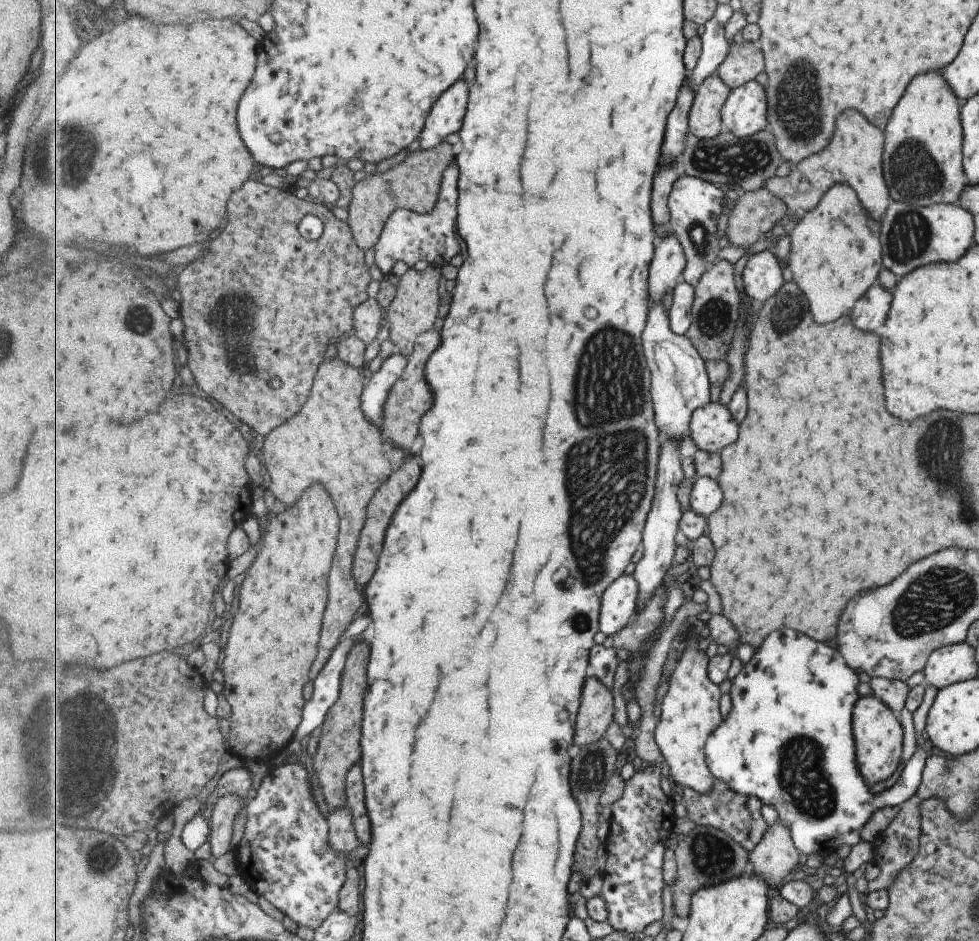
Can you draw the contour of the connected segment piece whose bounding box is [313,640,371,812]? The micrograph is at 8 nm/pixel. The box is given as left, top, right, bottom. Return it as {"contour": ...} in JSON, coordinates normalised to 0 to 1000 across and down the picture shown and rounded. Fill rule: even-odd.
{"contour":[[[369,680],[361,687],[350,713],[348,742],[336,756],[336,763],[329,770],[324,801],[320,808],[320,818],[325,824],[337,863],[355,857],[354,827],[359,814],[369,808],[369,769],[371,769],[371,744],[375,738],[375,708],[377,708],[379,687],[375,680]]]}

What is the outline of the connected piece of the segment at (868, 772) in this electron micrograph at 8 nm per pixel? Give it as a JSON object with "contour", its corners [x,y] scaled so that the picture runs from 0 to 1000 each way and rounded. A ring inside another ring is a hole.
{"contour":[[[892,740],[879,741],[871,749],[869,769],[875,816],[882,829],[893,833],[909,827],[921,809],[920,786],[922,786],[920,770],[909,752]]]}

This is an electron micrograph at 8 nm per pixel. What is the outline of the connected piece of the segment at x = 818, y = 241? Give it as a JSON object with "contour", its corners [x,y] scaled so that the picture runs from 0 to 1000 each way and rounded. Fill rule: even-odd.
{"contour":[[[853,194],[841,206],[830,223],[823,224],[808,251],[808,270],[806,284],[810,298],[822,308],[830,325],[830,338],[835,342],[849,342],[859,334],[867,332],[871,323],[882,315],[882,310],[892,302],[896,291],[901,286],[900,266],[898,266],[898,238],[884,225],[884,219],[875,210],[874,204],[865,194]]]}

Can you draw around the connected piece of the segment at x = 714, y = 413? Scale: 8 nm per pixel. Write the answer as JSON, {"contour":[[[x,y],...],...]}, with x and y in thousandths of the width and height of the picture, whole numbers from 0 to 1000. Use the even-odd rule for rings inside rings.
{"contour":[[[728,427],[707,440],[705,456],[709,472],[723,481],[736,480],[755,465],[755,451],[745,433]]]}

